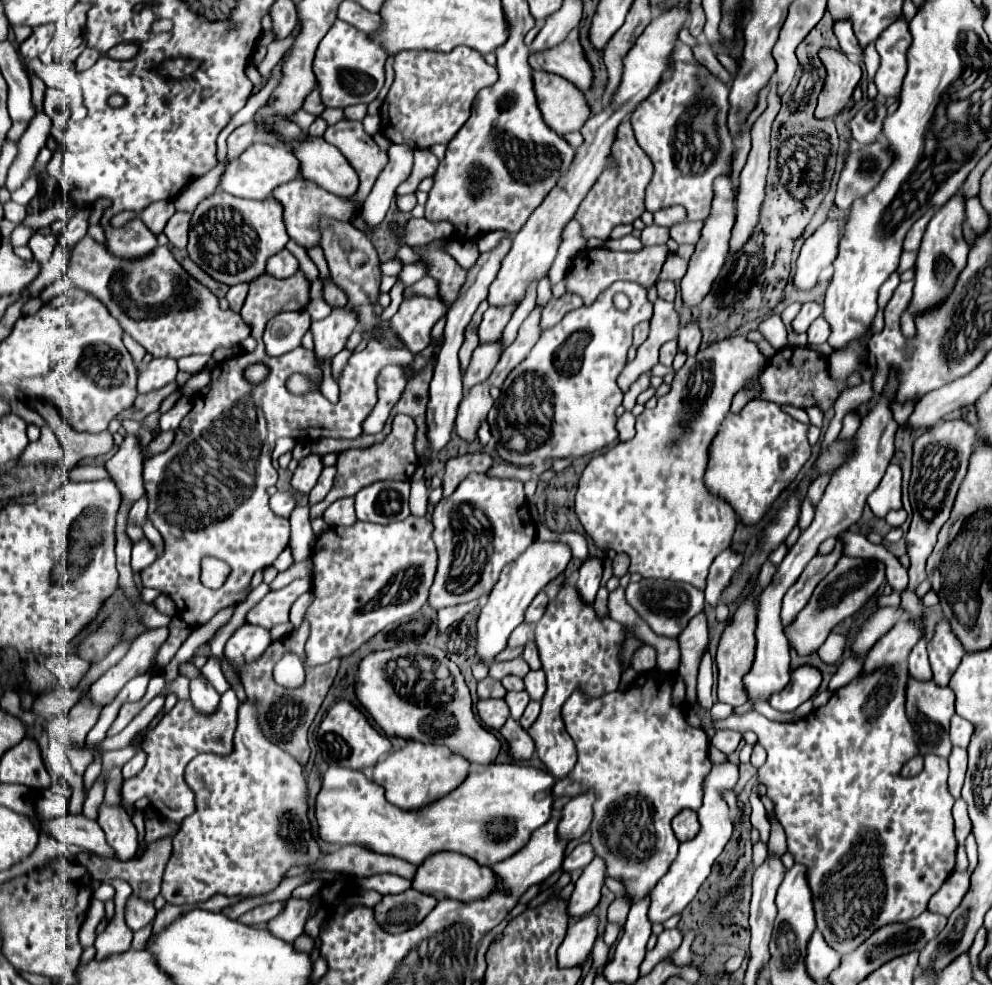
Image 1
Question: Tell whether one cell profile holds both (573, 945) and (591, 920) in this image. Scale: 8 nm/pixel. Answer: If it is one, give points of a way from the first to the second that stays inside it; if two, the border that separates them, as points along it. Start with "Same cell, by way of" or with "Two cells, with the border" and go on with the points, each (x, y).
Same cell, by way of (577, 930)

